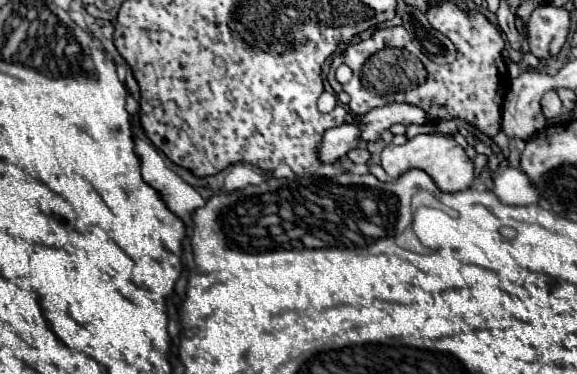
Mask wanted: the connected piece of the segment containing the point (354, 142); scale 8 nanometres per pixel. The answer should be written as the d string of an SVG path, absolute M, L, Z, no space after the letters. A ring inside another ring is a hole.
M343 123L325 131L323 143L319 147L321 163L333 163L339 157L347 155L347 151L355 149L361 143L361 131L353 123Z

